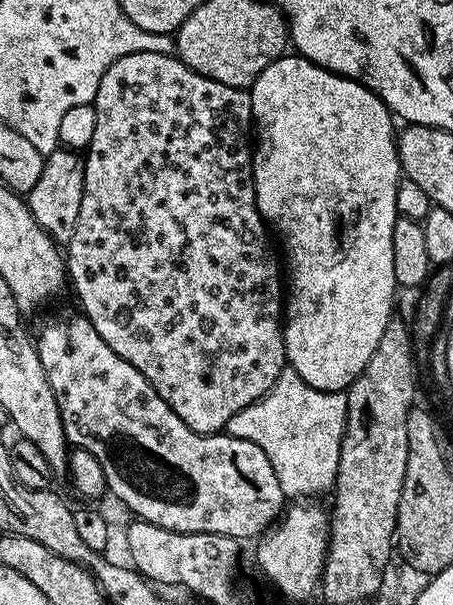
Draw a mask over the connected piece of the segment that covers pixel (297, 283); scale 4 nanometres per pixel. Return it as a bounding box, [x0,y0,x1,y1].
[248,56,404,392]

